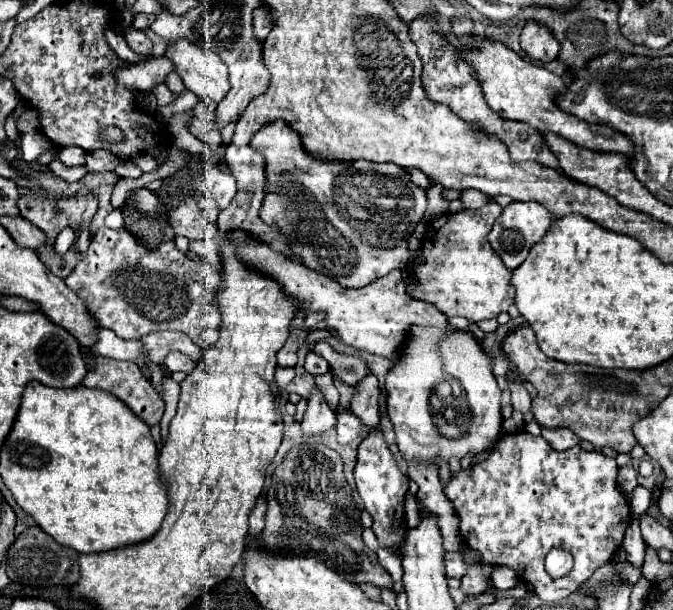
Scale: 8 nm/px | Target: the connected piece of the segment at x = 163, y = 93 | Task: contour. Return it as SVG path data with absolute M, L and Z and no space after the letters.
M159 84L159 86L155 86L153 88L153 94L155 94L155 98L157 98L157 104L159 106L165 106L165 104L169 104L169 102L173 102L175 100L175 96L169 92L169 88L167 86L163 86L163 84Z

